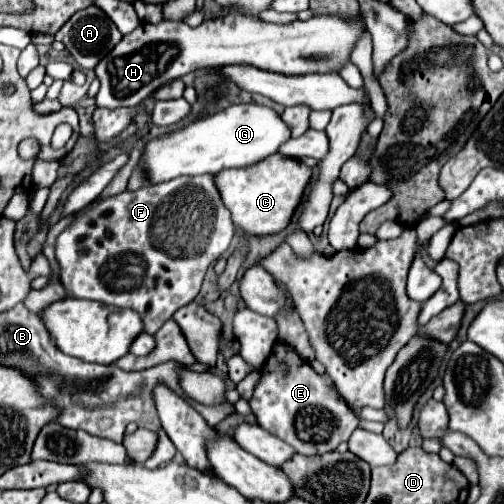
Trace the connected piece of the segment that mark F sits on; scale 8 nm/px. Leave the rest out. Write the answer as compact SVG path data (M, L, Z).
M180 176L166 184L154 184L92 202L88 210L58 236L56 258L60 264L60 280L74 298L136 310L144 320L144 332L154 334L178 308L198 296L206 268L228 250L234 232L234 222L218 196L214 176Z

